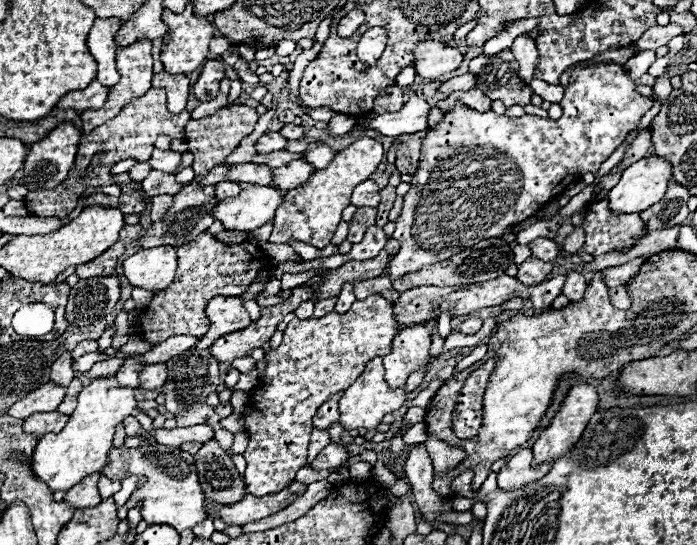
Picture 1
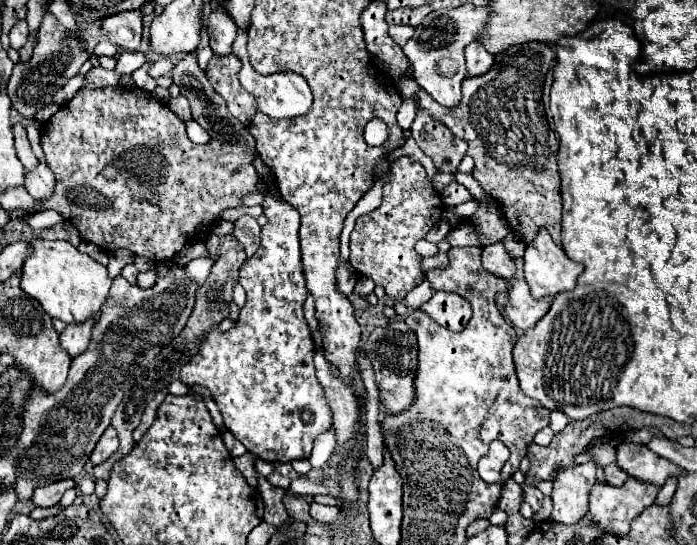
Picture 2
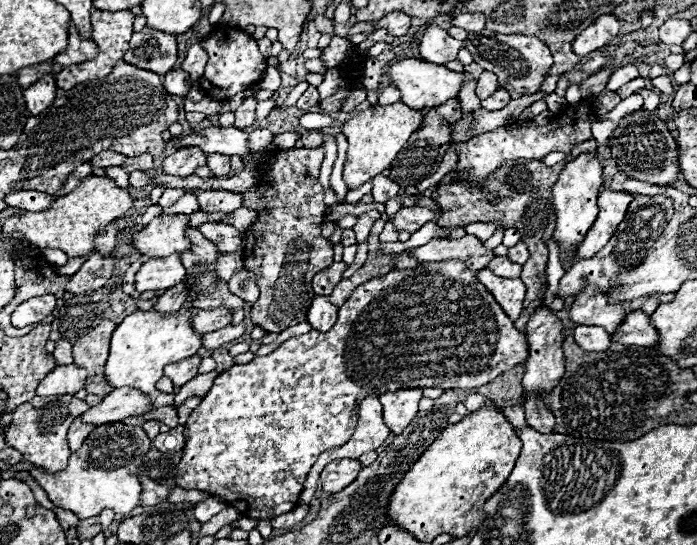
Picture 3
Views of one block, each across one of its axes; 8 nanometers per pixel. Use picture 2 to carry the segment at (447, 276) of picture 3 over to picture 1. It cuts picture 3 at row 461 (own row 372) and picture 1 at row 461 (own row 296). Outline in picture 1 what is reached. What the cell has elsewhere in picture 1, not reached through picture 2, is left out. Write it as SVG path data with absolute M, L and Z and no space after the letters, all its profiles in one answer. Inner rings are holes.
M368 296L366 300L356 300L346 314L326 314L322 318L294 318L284 330L284 340L276 350L266 354L266 370L260 374L258 384L252 388L252 394L242 410L242 420L248 434L248 448L244 458L248 462L244 472L244 482L248 494L268 496L278 494L294 482L296 472L306 466L306 450L310 434L314 430L312 418L316 410L336 392L346 390L362 372L364 366L376 358L386 356L392 350L392 342L398 334L398 322L392 310L392 304L380 296Z

